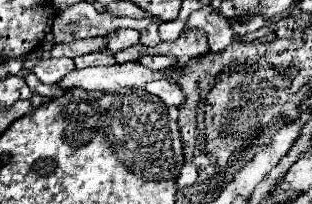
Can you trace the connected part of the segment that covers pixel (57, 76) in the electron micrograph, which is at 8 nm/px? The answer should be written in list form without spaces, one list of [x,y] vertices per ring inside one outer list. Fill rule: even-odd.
[[[60,57],[60,59],[42,59],[36,67],[34,67],[34,75],[42,81],[42,83],[50,83],[54,85],[56,81],[62,81],[70,71],[74,71],[76,65],[72,59],[68,57]]]

